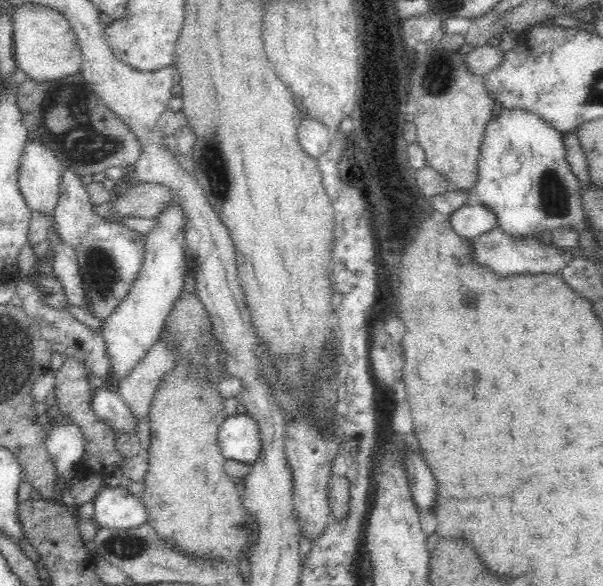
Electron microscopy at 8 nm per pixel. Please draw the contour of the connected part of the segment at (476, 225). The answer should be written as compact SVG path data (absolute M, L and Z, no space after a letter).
M464 205L456 209L449 217L452 230L459 237L470 241L496 228L496 215L484 205Z

